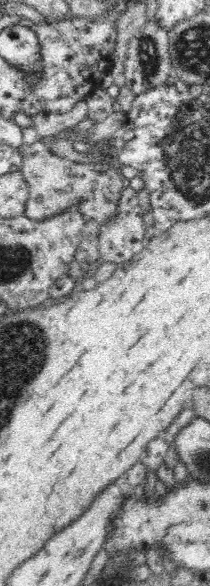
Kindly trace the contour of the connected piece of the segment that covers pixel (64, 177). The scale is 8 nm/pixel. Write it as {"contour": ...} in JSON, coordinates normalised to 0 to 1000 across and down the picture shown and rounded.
{"contour":[[[352,218],[305,222],[271,232],[238,235],[200,234],[157,247],[114,246],[90,253],[110,273],[95,295],[138,317],[138,336],[110,367],[138,369],[143,374],[200,375],[324,353],[352,353],[352,357],[371,357],[390,363],[400,392],[386,396],[386,410],[352,432],[352,444],[333,445],[314,464],[343,474],[433,469],[433,462],[386,468],[371,451],[429,451],[443,459],[476,449],[467,430],[471,389],[505,374],[519,374],[548,363],[567,331],[605,314],[538,275],[386,280],[381,276],[248,265],[229,258],[238,246],[276,235],[295,235],[305,227],[329,227],[348,222]]]}

